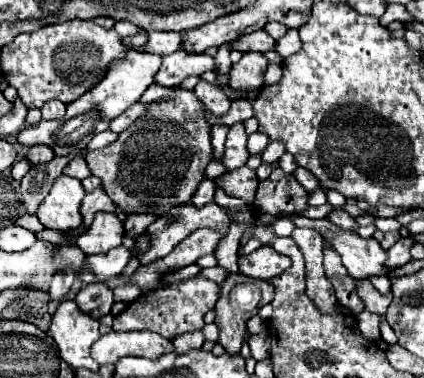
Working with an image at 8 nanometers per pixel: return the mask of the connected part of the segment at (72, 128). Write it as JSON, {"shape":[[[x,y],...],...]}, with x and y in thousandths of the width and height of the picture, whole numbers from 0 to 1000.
{"shape":[[[328,82],[318,93],[290,98],[290,119],[300,124],[300,140],[290,156],[262,161],[252,177],[248,204],[205,246],[196,246],[182,267],[158,278],[158,299],[144,320],[92,320],[92,331],[64,336],[45,347],[45,373],[54,384],[116,384],[130,410],[153,410],[182,394],[200,394],[205,378],[238,347],[257,341],[262,315],[281,310],[290,294],[300,294],[314,272],[333,262],[333,251],[347,241],[351,225],[361,225],[370,183],[380,177],[380,151],[366,140],[328,135],[342,124],[351,93],[347,82]]]}

